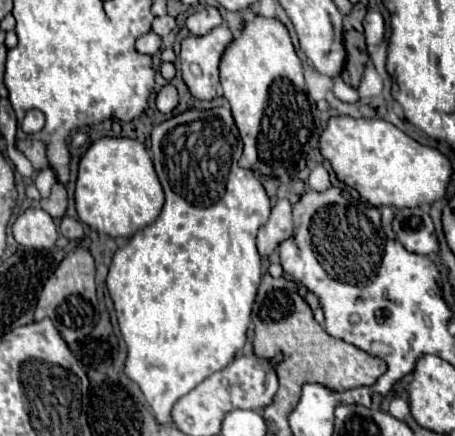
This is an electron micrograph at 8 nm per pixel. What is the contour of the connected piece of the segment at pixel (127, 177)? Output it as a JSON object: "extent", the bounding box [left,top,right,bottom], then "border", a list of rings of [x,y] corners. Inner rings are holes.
{"extent":[75,138,163,238],"border":[[[131,138],[93,142],[79,162],[75,206],[81,222],[111,238],[129,238],[153,222],[163,206],[163,190],[145,146]]]}

